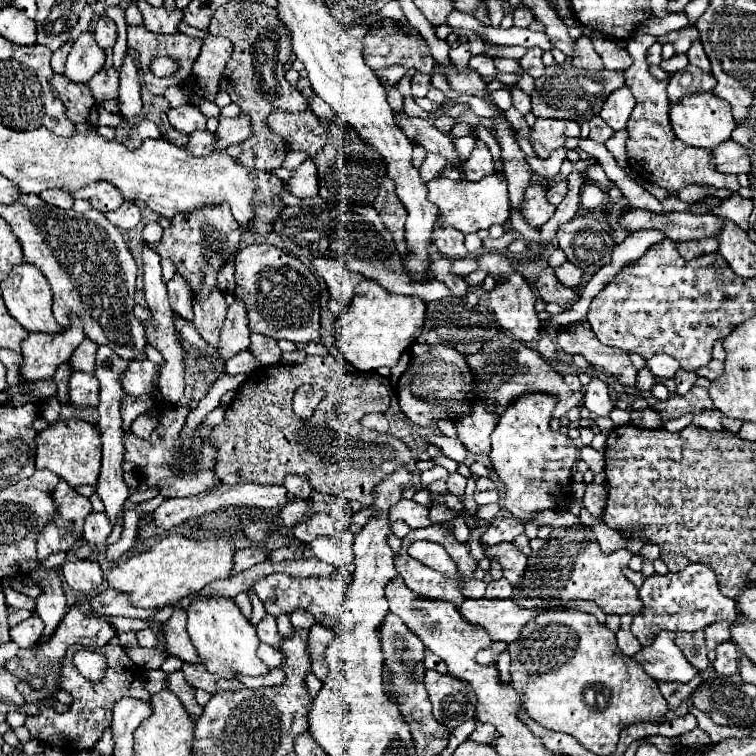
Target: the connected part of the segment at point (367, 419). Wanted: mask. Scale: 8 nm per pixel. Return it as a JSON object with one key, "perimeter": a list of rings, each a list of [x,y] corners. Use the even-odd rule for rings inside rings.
{"perimeter":[[[369,413],[361,419],[361,425],[367,427],[367,429],[373,429],[373,431],[379,431],[379,433],[387,433],[389,429],[389,423],[385,419],[383,413]]]}

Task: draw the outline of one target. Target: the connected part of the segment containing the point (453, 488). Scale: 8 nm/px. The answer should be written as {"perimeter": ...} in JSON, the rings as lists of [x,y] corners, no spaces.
{"perimeter":[[[451,473],[449,479],[447,479],[447,487],[449,487],[449,491],[451,491],[453,495],[457,495],[457,497],[463,497],[463,493],[465,493],[465,485],[467,485],[467,479],[465,479],[463,475],[459,475],[459,473]]]}

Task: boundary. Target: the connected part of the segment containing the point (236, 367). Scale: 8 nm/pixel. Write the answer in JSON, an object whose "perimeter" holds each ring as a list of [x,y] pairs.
{"perimeter":[[[245,349],[241,353],[237,353],[233,359],[229,359],[229,363],[225,363],[225,373],[227,375],[239,375],[239,373],[251,373],[257,367],[261,367],[259,359],[253,355],[251,349]]]}

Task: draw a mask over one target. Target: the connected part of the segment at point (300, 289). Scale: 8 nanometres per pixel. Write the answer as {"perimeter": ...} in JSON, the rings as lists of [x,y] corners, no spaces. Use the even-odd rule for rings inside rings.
{"perimeter":[[[247,245],[235,255],[235,291],[233,297],[239,299],[247,309],[249,329],[273,339],[289,339],[293,343],[307,345],[309,341],[319,341],[319,281],[297,257],[287,255],[275,245]]]}

